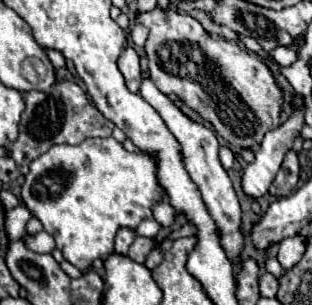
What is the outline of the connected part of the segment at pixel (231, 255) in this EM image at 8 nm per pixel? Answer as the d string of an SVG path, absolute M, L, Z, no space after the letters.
M142 80L142 86L140 86L140 96L162 116L162 120L166 122L166 126L170 128L170 132L178 138L178 142L182 144L182 154L184 154L184 164L186 164L186 170L190 174L190 178L198 184L200 192L202 192L202 198L210 210L210 216L214 218L216 222L216 230L218 230L218 236L220 236L220 244L228 256L228 260L232 264L238 264L242 262L242 250L244 250L244 234L242 234L242 228L240 228L240 204L238 204L238 198L236 198L236 192L232 188L232 182L226 174L226 170L222 168L220 164L220 158L218 158L218 150L220 150L220 144L218 140L214 138L212 130L204 128L202 124L196 124L192 122L188 116L184 116L174 102L170 102L170 98L166 94L162 94L150 80Z

